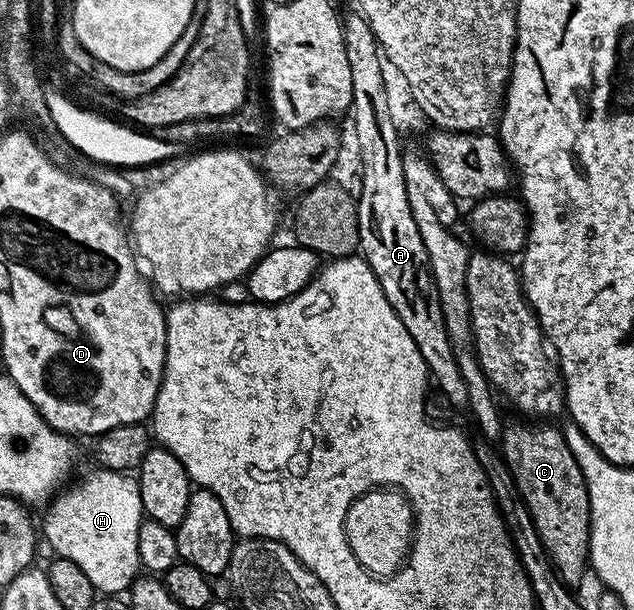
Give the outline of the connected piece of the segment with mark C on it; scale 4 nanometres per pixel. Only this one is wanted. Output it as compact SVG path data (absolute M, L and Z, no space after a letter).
M541 421L538 422L541 423L538 425L538 427L532 427L532 425L529 424L532 422L521 422L525 423L513 423L511 425L508 424L508 426L504 428L504 431L501 435L501 440L499 442L499 451L504 458L505 464L509 466L509 471L513 475L513 480L517 486L517 491L523 497L523 501L531 513L533 524L539 533L541 544L543 545L545 554L549 557L549 561L555 572L556 578L560 579L566 587L570 589L576 589L576 587L580 585L581 578L584 577L585 571L587 575L587 568L589 567L589 514L591 513L591 501L589 500L589 494L587 493L587 481L583 477L583 469L579 469L579 461L575 461L575 453L571 453L571 449L567 445L567 441L565 440L562 428L560 426L548 427L548 425L545 424L548 422Z

